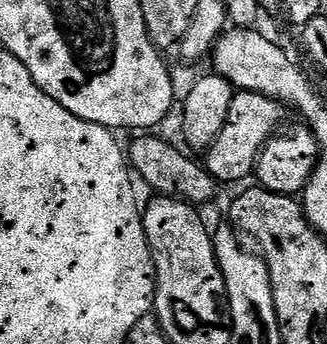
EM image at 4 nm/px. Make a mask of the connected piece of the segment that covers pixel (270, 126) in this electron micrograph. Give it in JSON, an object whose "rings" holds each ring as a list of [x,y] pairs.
{"rings":[[[236,91],[230,101],[230,113],[226,113],[226,125],[222,133],[206,152],[206,166],[217,184],[240,183],[251,176],[256,169],[256,159],[260,150],[273,135],[281,130],[285,108],[276,100],[253,91]]]}

